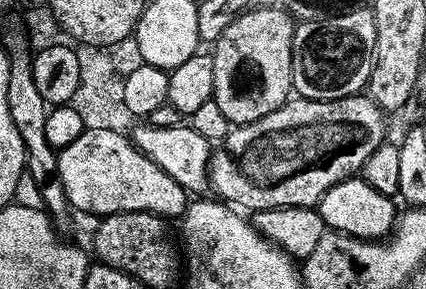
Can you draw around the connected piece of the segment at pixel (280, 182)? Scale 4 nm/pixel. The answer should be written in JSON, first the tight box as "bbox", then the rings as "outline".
{"bbox":[210,95,386,211],"outline":[[[299,95],[293,96],[291,99],[285,101],[284,104],[279,105],[274,111],[270,111],[270,115],[266,115],[262,120],[254,121],[250,125],[238,125],[233,128],[232,132],[228,135],[227,141],[223,142],[212,154],[210,162],[211,188],[213,190],[216,188],[217,194],[215,193],[215,196],[221,202],[231,203],[241,210],[248,209],[247,211],[255,211],[258,209],[278,209],[280,207],[306,207],[307,209],[311,209],[319,206],[320,200],[324,198],[326,191],[330,187],[334,187],[338,182],[347,181],[349,177],[359,174],[360,168],[366,163],[366,159],[370,159],[370,155],[374,155],[377,147],[385,144],[384,118],[386,118],[385,111],[368,95],[343,97],[342,99],[330,99],[329,101],[315,101],[314,99],[306,99]]]}

